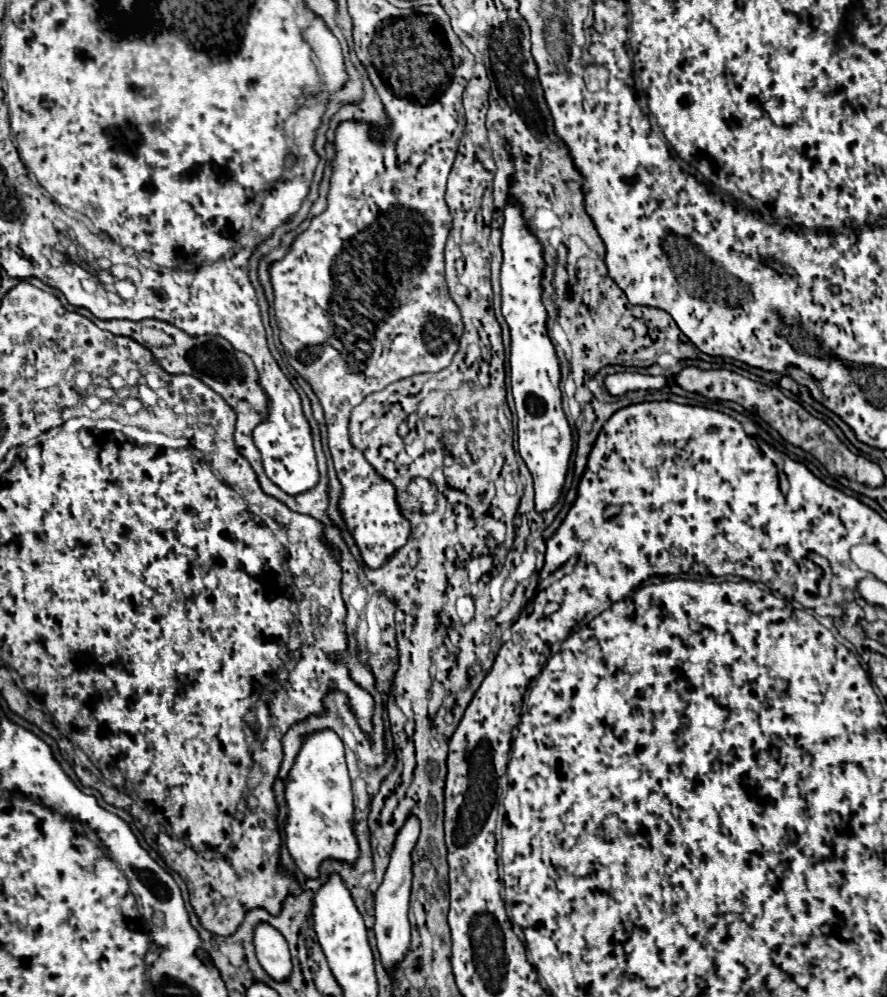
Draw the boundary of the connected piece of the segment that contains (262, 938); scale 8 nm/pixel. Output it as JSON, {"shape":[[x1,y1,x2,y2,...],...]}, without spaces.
{"shape":[[258,923,254,927,254,947,256,947,256,957,264,971,276,979,284,981,292,973,292,961,290,961,290,951,286,939,268,923]]}

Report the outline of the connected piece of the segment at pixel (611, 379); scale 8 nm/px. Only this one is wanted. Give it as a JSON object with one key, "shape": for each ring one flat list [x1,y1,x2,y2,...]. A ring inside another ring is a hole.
{"shape":[[612,373,606,375,604,379,604,389,608,395,622,395,628,391,638,391,638,389,662,389,666,385,664,375,642,375,642,373]]}

